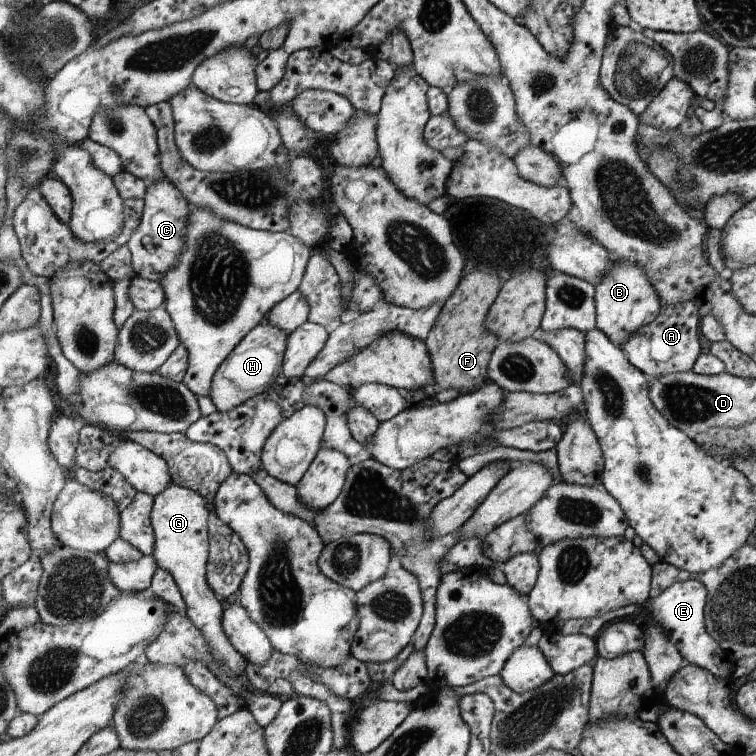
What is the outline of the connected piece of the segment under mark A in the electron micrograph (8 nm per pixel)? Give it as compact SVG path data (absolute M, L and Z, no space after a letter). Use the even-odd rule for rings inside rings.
M692 301L665 306L655 320L632 335L621 348L625 350L631 364L649 378L657 379L672 373L690 372L702 356L699 340L701 319L699 306Z

